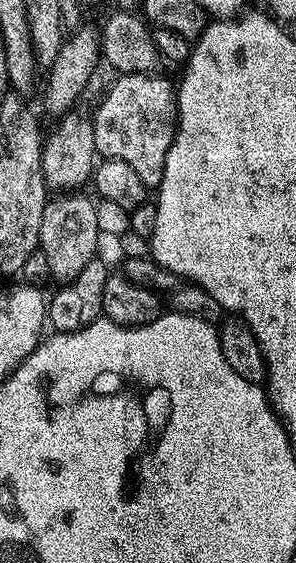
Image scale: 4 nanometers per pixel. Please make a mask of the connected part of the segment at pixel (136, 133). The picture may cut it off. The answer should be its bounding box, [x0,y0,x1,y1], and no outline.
[93,74,178,189]

